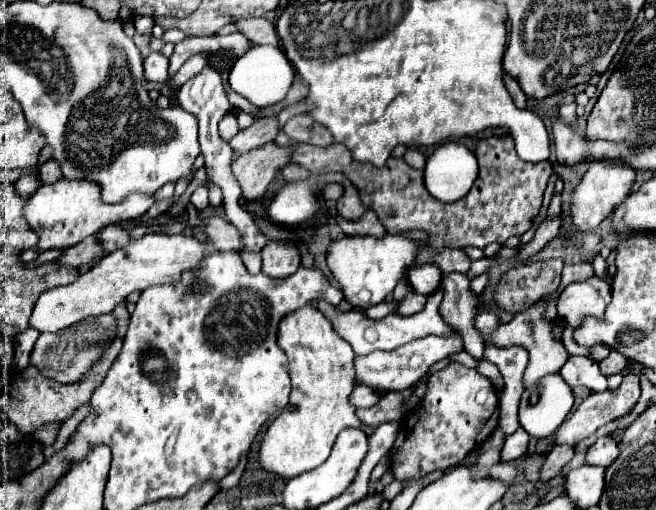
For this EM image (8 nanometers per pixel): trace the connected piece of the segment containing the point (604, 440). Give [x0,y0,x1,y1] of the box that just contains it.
[586,436,618,468]

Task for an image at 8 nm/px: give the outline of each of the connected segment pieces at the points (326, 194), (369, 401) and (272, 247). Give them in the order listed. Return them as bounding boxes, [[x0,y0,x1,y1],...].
[[320,183,343,201],[350,386,380,408],[262,242,300,278]]

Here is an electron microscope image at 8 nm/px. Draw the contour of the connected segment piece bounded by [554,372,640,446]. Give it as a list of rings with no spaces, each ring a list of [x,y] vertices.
[[[628,372],[622,380],[622,384],[616,388],[616,390],[611,390],[602,393],[593,393],[574,410],[572,416],[568,416],[560,428],[556,428],[554,432],[554,444],[568,444],[568,446],[576,446],[580,440],[592,436],[598,428],[606,426],[608,422],[616,420],[618,416],[626,414],[628,410],[634,408],[634,404],[638,402],[640,398],[640,378],[636,372]]]

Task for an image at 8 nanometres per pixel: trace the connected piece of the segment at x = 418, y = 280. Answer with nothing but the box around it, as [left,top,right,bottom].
[406,266,440,296]

